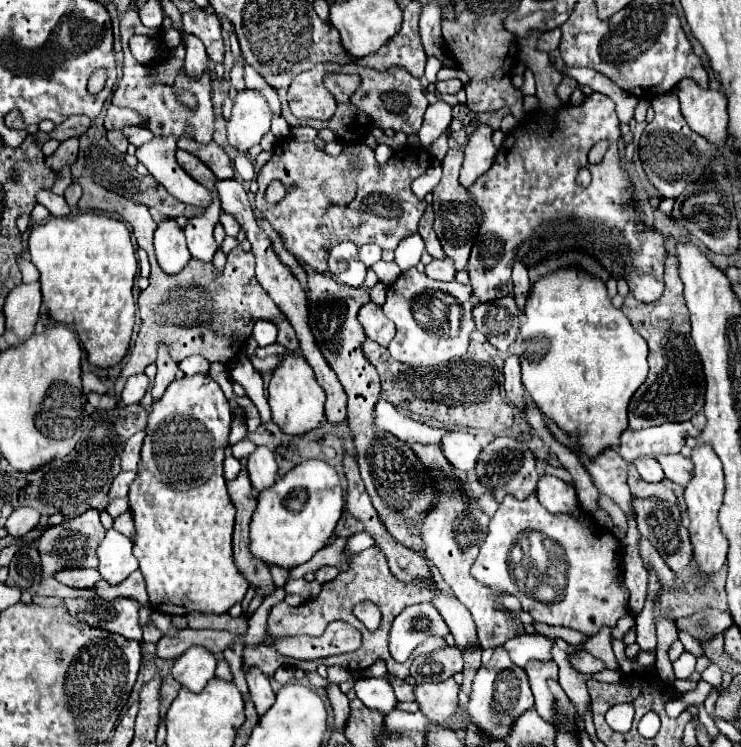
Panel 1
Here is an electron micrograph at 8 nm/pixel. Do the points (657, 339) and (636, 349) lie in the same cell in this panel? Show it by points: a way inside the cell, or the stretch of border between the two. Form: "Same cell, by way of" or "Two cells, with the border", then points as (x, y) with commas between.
Two cells, with the border (620, 309), (628, 317), (634, 330), (646, 340), (649, 348), (648, 364)

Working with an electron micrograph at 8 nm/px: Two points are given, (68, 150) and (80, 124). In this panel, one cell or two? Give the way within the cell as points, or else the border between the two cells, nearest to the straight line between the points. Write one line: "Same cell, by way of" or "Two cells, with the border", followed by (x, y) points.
Two cells, with the border (61, 142), (67, 140), (68, 138), (79, 137)

